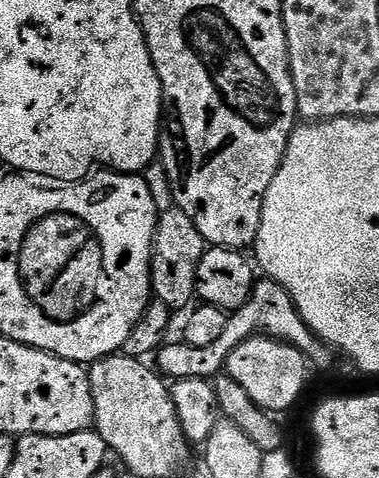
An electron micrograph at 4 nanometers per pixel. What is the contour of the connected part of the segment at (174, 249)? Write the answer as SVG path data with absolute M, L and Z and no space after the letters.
M179 209L159 212L156 221L156 239L152 242L152 293L169 309L184 307L196 295L196 273L202 261L206 244L202 233Z

